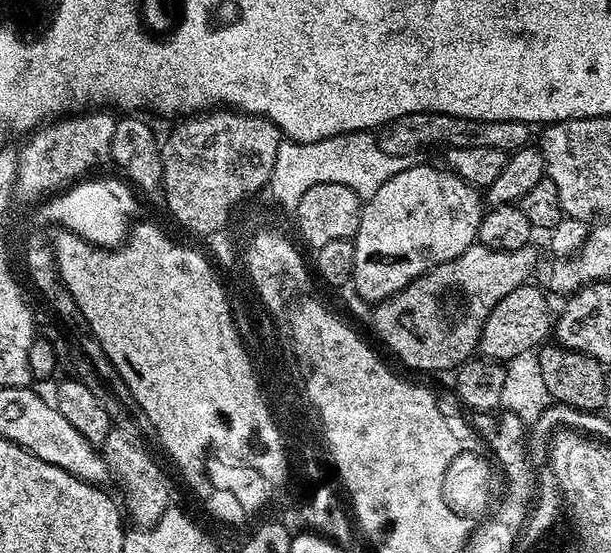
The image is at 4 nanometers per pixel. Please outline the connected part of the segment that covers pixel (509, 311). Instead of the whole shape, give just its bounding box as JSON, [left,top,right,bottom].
[479,281,551,361]

